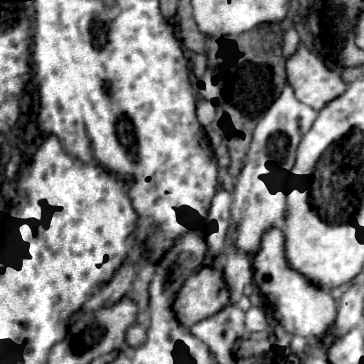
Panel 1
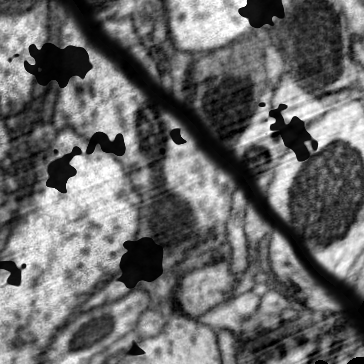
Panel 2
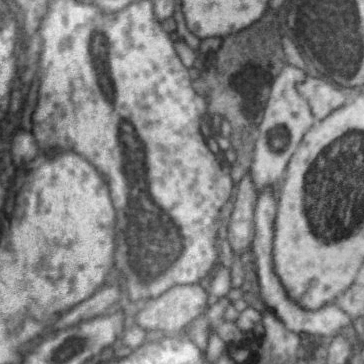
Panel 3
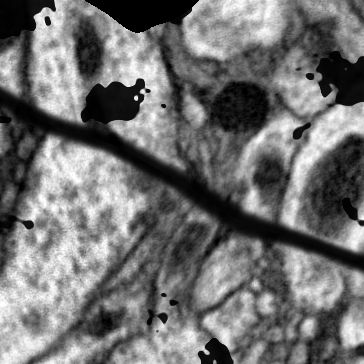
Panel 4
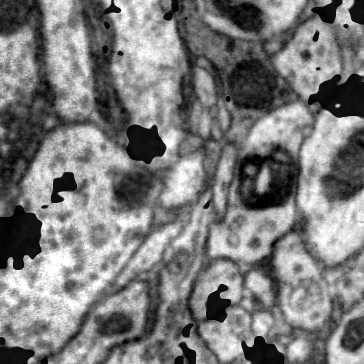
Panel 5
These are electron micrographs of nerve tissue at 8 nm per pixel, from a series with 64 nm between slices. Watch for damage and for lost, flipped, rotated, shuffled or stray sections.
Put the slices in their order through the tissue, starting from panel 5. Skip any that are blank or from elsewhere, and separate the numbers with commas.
5, 4, 1, 2, 3

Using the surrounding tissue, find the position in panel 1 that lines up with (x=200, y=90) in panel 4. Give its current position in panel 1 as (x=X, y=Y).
(x=213, y=65)

